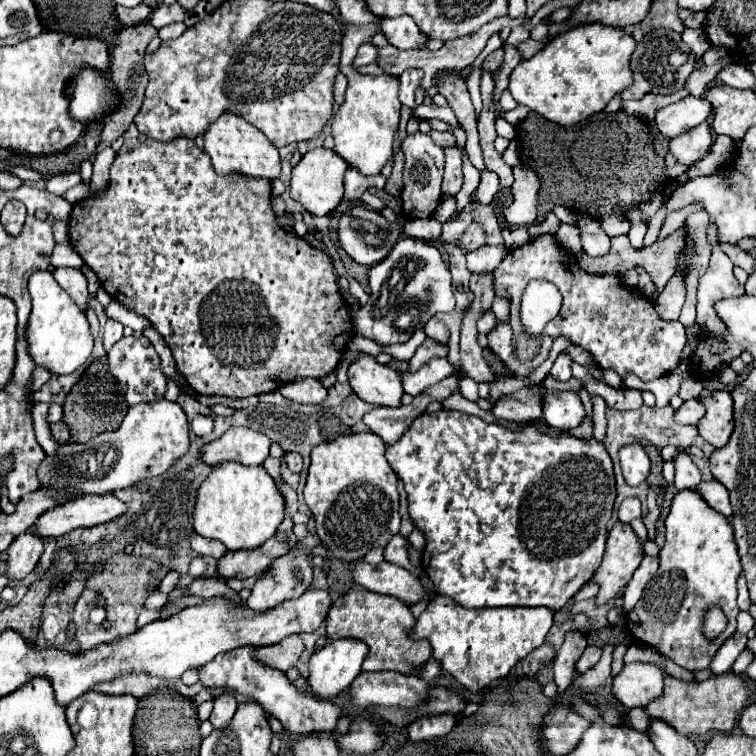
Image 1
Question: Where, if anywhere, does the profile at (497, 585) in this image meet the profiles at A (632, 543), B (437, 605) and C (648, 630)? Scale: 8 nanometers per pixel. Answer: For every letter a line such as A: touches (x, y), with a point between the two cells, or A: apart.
A: touches (602, 557)
B: touches (493, 606)
C: apart

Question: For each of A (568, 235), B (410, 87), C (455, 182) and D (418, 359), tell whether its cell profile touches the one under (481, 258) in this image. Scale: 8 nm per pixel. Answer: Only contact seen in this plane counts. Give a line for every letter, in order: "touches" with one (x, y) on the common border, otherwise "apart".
A: apart
B: apart
C: apart
D: apart

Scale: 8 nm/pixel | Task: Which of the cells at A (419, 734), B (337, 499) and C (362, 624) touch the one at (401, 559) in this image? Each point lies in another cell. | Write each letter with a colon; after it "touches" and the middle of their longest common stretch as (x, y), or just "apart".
A: apart
B: touches (390, 539)
C: apart

